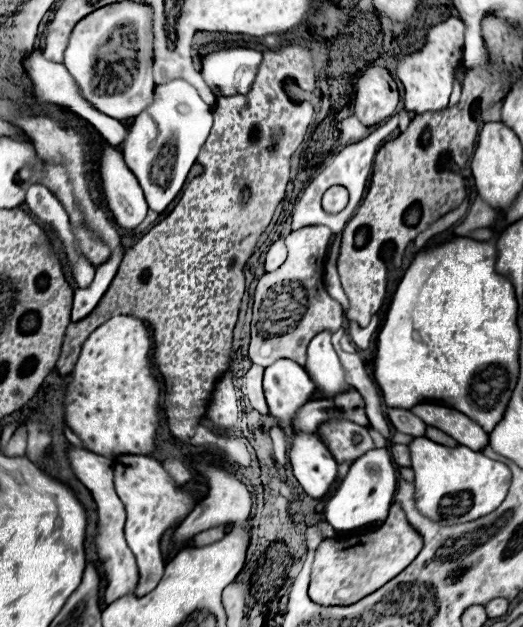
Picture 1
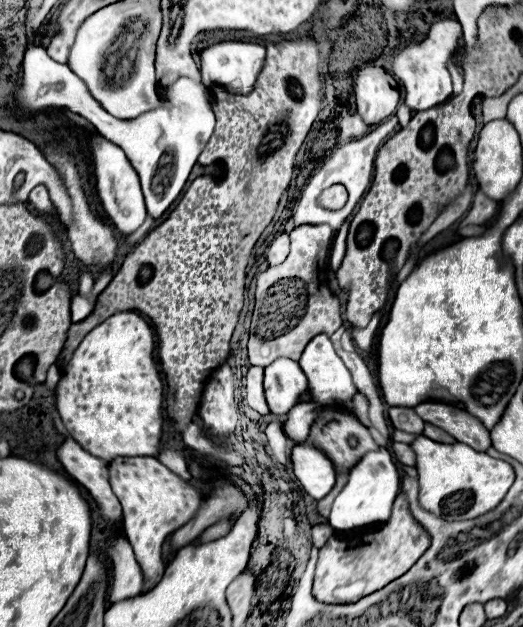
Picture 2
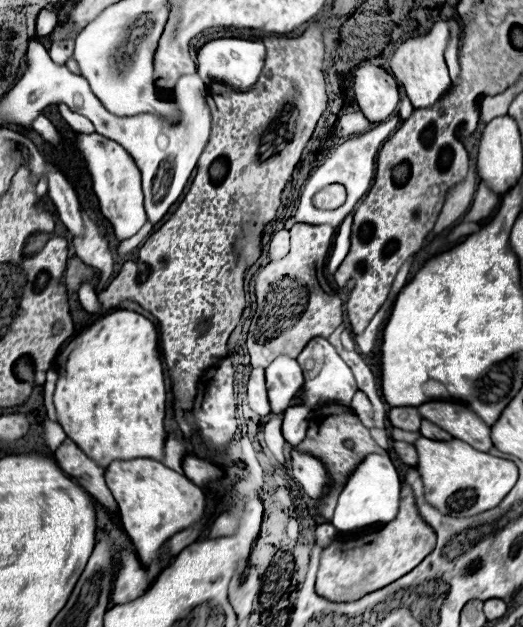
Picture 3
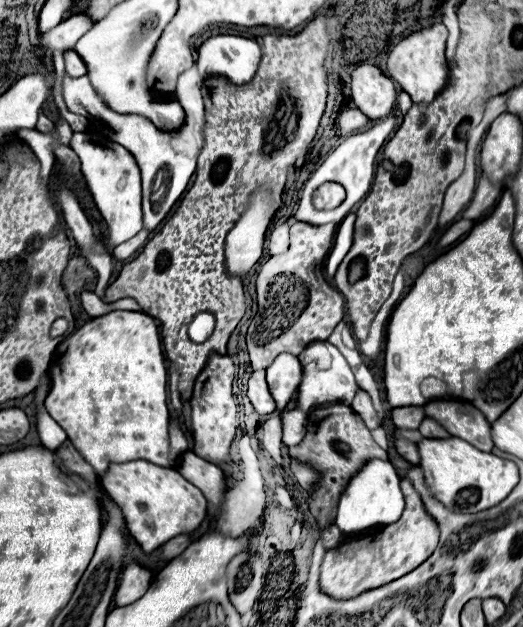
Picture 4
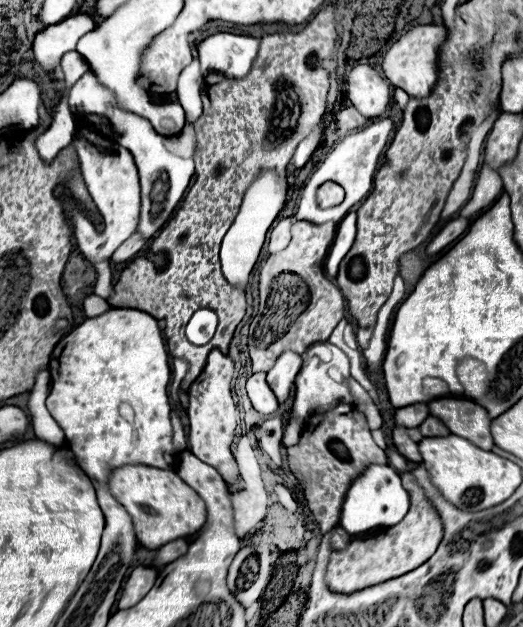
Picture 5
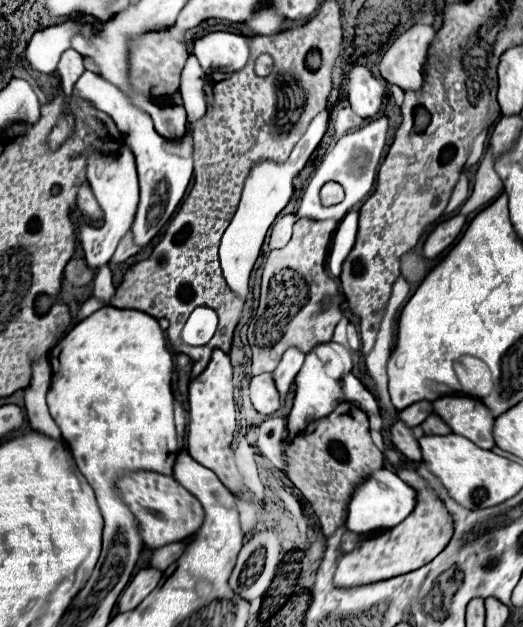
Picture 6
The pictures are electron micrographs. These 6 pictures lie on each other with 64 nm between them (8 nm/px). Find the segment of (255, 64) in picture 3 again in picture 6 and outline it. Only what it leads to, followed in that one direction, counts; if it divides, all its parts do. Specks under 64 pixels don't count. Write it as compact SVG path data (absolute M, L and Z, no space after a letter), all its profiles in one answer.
M210 32L194 40L194 56L208 74L222 68L224 72L240 72L250 60L248 38L230 32Z

